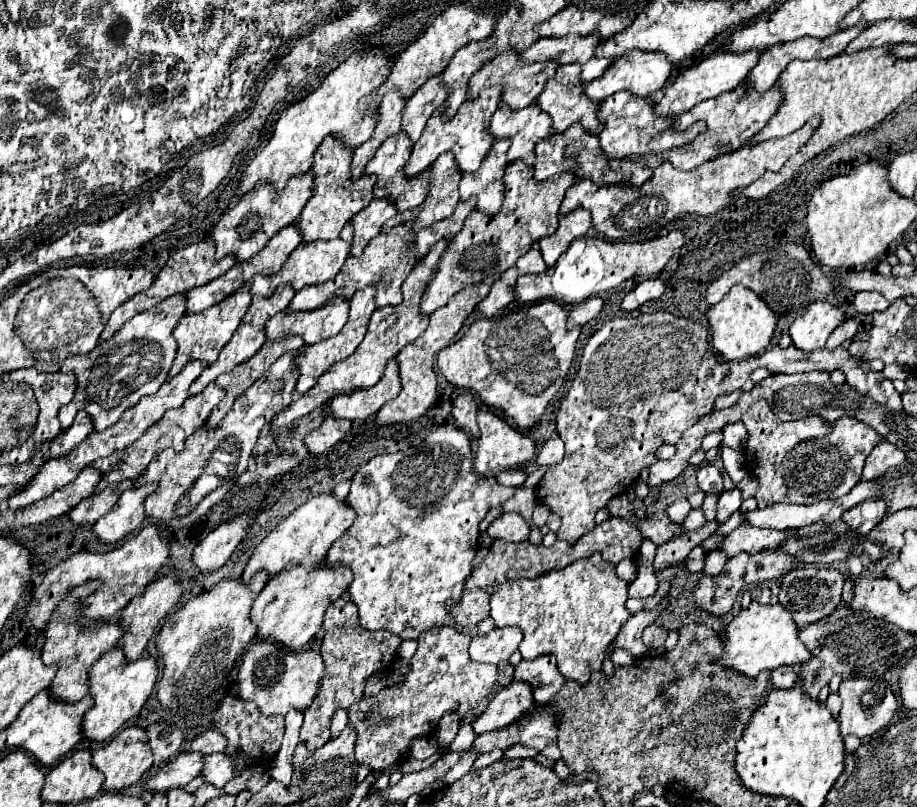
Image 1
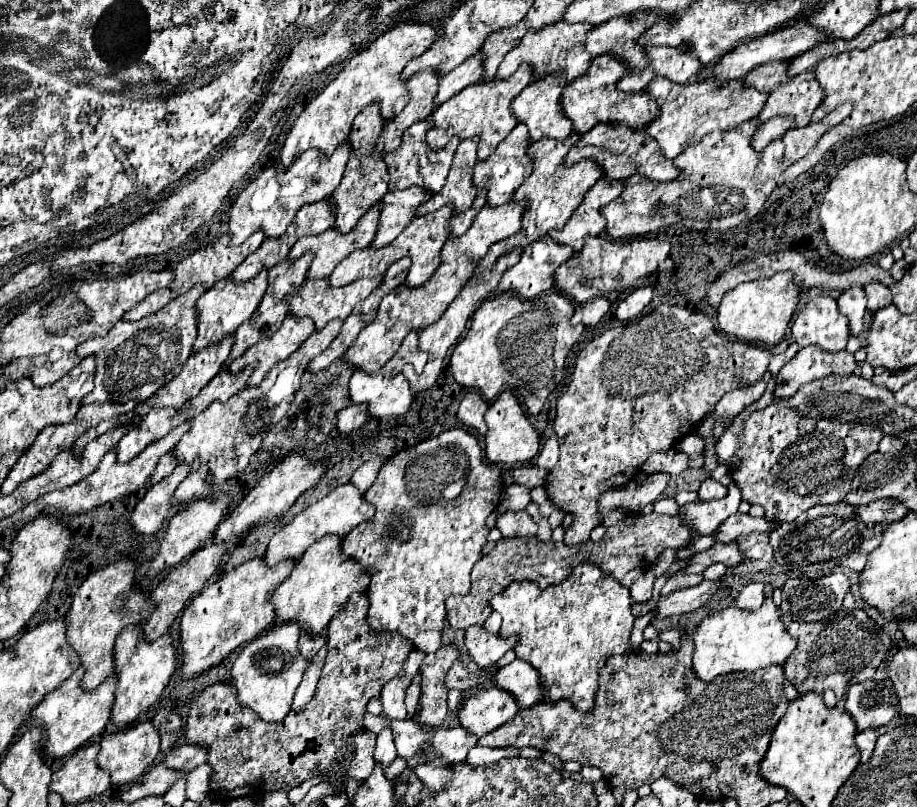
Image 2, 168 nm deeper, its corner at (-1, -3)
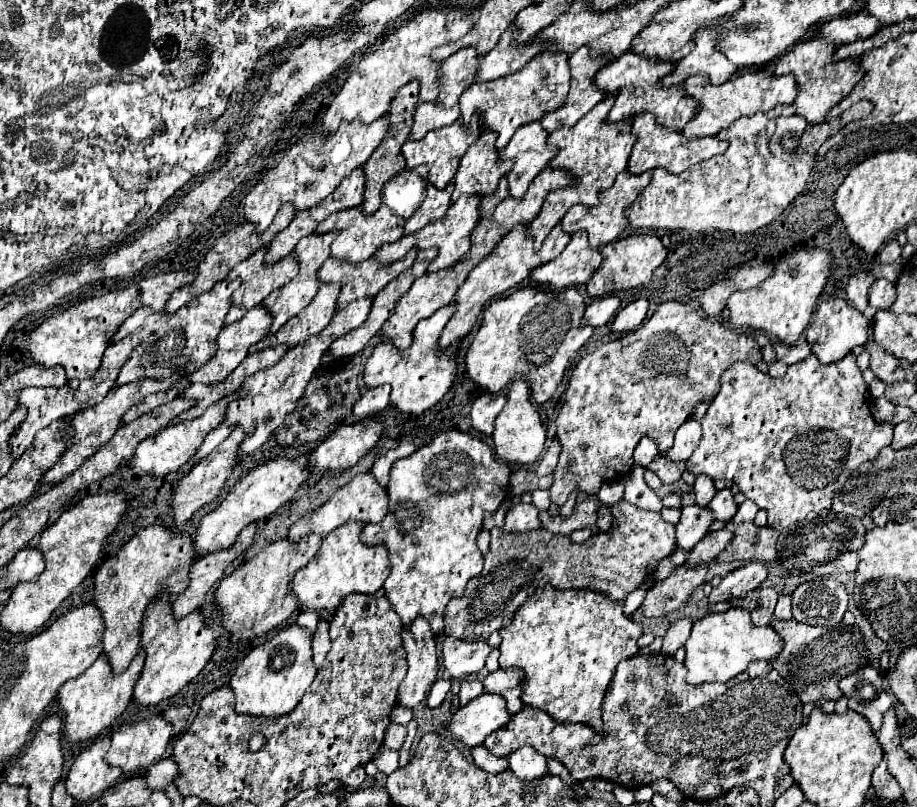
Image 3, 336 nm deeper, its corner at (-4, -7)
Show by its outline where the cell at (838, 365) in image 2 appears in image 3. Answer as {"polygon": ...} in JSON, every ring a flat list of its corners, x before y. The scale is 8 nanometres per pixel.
{"polygon":[[814,354,792,364,782,378,762,374,750,362,734,362,720,378,720,392,700,420,702,438,686,470,706,474,712,480,730,480,758,508,768,512,768,526,782,532,792,522,806,518,808,512,830,508,834,490,846,484,846,478,868,460,874,460,880,450,892,444,892,426,880,424,870,412,868,384,856,366,856,354,842,362,822,366]]}

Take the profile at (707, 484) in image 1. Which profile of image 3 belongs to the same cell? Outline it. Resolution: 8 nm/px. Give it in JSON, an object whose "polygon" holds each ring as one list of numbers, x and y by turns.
{"polygon":[[726,488,726,490,720,490,720,492,714,496,714,500,708,504,708,508,712,510,712,514,714,514,716,520,728,522,728,520,732,520,732,516,736,514,738,504,736,504,732,492]]}

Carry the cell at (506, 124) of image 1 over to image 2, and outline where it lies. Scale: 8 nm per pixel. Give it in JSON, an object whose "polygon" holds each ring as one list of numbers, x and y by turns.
{"polygon":[[545,78,527,86,511,102,511,114,517,122,529,128,529,142,541,138,565,140,573,128,563,114,559,114,559,94,563,92,565,82,555,82,555,78]]}

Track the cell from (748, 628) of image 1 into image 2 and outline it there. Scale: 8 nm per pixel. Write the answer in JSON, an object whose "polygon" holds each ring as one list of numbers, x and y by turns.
{"polygon":[[765,598,761,608,755,612,727,608,715,616,705,618,695,628,693,642,695,642,693,670,705,682,713,680,719,674,745,672,745,670,757,672,771,664,783,666,785,660,791,656,791,652,797,648,797,640,787,634,781,610,771,602,771,598]]}

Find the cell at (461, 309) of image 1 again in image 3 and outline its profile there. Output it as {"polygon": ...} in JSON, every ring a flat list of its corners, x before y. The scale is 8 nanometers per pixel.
{"polygon":[[530,222,514,226,506,234,506,238,502,238,502,242,498,242,498,246,468,274,466,282,458,288,456,298,454,298,454,302,458,304,458,312,452,316,452,320,444,328,444,332,442,332,440,340,438,340,438,348,444,348,444,346,460,342,472,330,472,326,476,324,476,320,482,314,484,306,488,304,488,300,494,300,494,298,506,294,508,290,520,286,522,282,526,282,534,268,554,260,566,248,566,242,570,242,570,238,572,238,570,234,566,234,562,230,560,224,556,224,552,228,552,232,546,236,546,240,542,242,542,246,534,248,534,238,530,234,526,234,528,228,530,228]]}

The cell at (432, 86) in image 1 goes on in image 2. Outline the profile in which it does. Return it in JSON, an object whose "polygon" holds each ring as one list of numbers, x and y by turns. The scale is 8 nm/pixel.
{"polygon":[[475,54,475,56,467,58,461,66,457,66,449,74,445,74,439,80,439,86,437,86,437,94,433,98,433,104,439,106,439,104,447,102,451,96,455,96,457,92,461,92,465,86,477,84,481,80,481,74,483,74,481,62,483,62,483,56,481,54]]}

